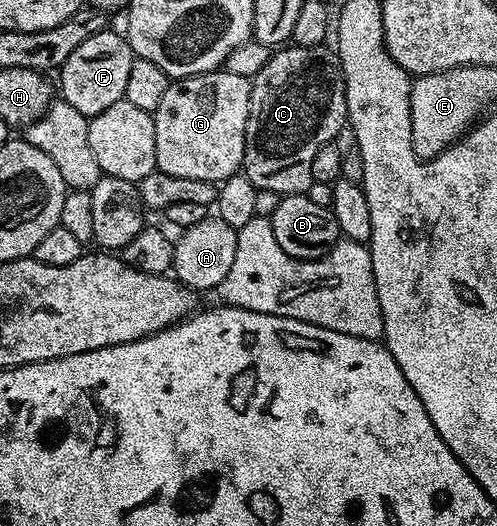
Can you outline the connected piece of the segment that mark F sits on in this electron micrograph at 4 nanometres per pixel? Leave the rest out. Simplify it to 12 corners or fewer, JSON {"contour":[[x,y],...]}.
{"contour":[[111,30],[86,38],[58,70],[78,114],[124,99],[134,57]]}

